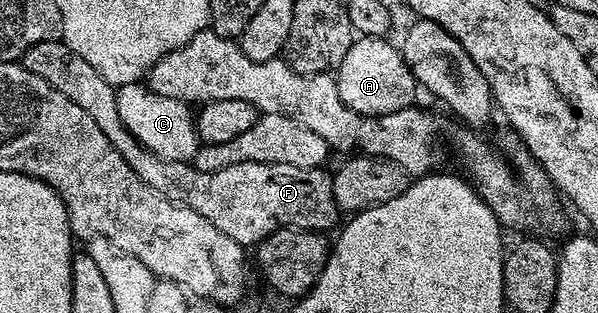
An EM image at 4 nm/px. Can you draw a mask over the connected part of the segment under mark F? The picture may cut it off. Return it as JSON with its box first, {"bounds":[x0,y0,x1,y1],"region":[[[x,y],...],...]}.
{"bounds":[21,39,341,248],"region":[[[50,39],[33,45],[21,56],[21,62],[29,73],[37,73],[37,77],[49,81],[57,93],[65,93],[69,101],[77,101],[77,105],[97,121],[97,129],[109,137],[113,149],[125,157],[129,169],[133,169],[145,185],[169,202],[193,209],[193,213],[201,213],[205,221],[217,225],[225,237],[233,237],[233,241],[243,248],[254,248],[280,227],[327,233],[335,222],[340,222],[341,212],[331,193],[333,179],[330,174],[326,175],[326,170],[245,161],[225,169],[202,171],[191,161],[182,163],[162,159],[134,139],[131,130],[121,121],[121,113],[117,113],[116,88],[111,87],[109,81],[85,61],[85,57],[77,57],[66,43]]]}

